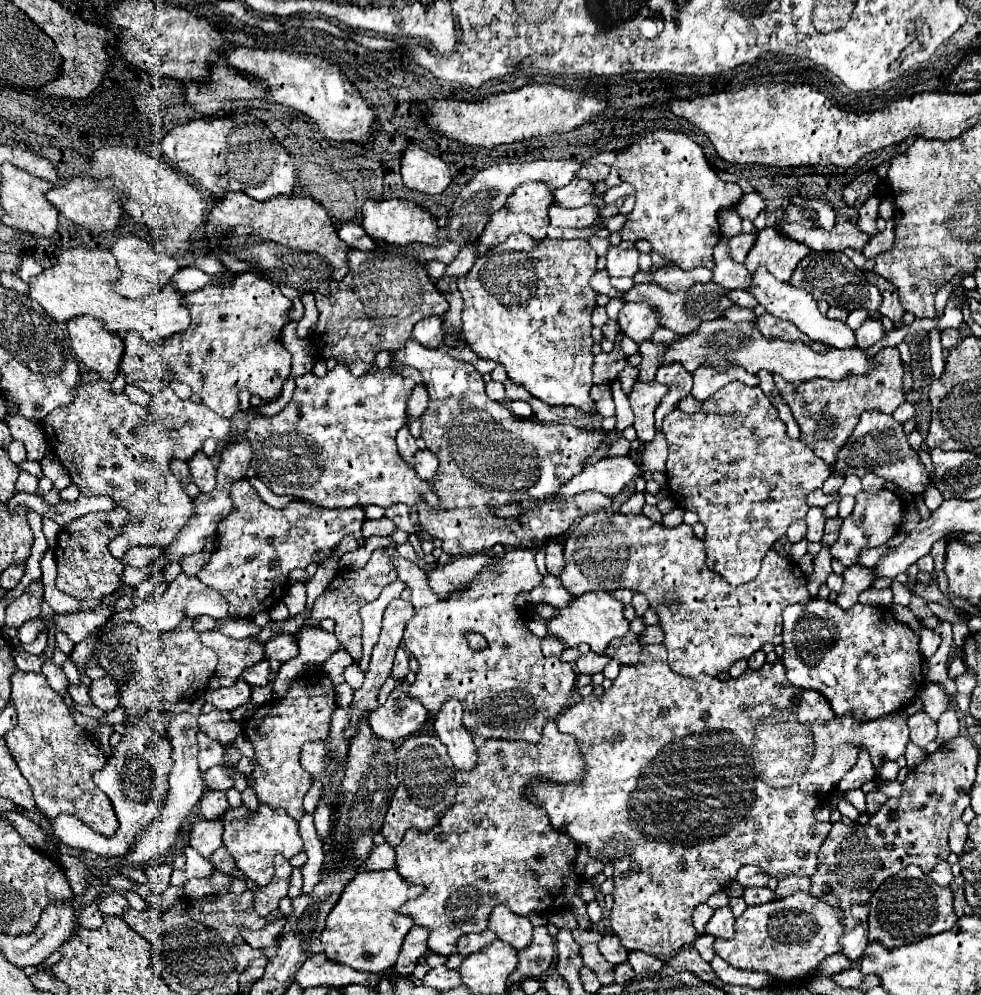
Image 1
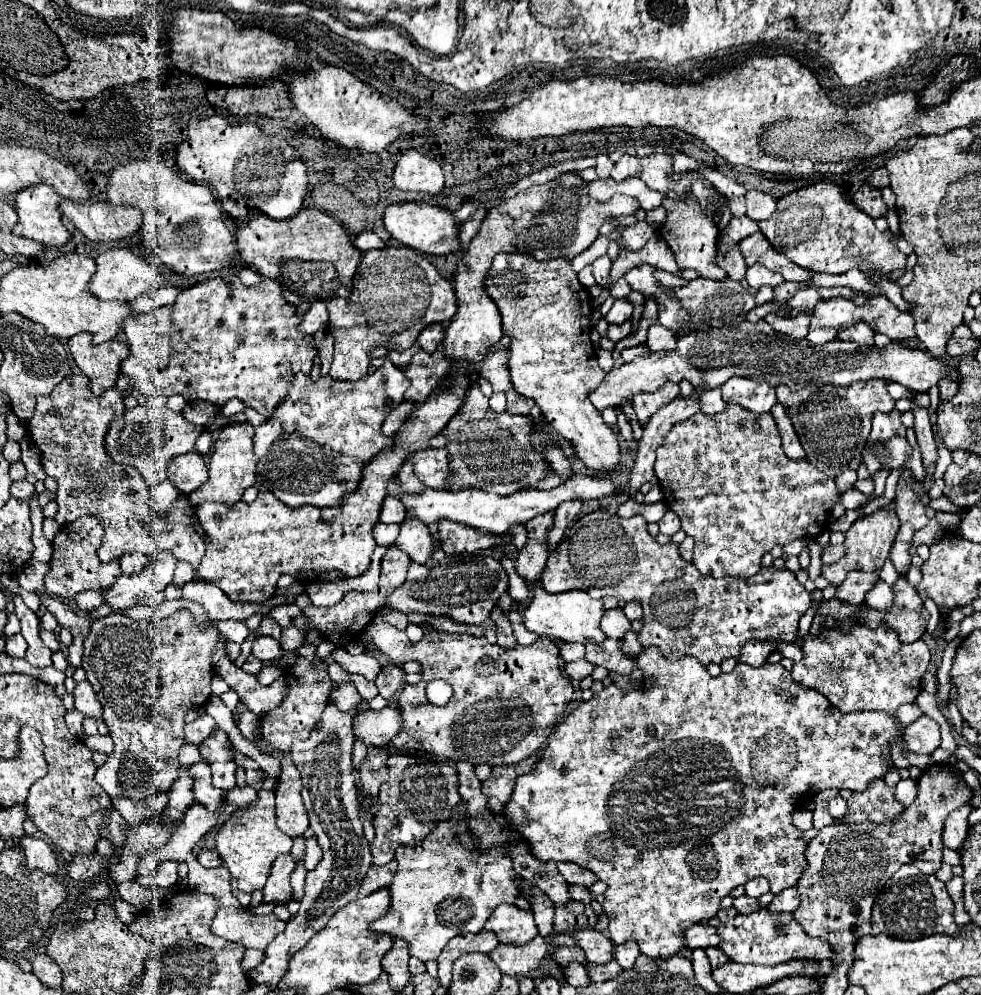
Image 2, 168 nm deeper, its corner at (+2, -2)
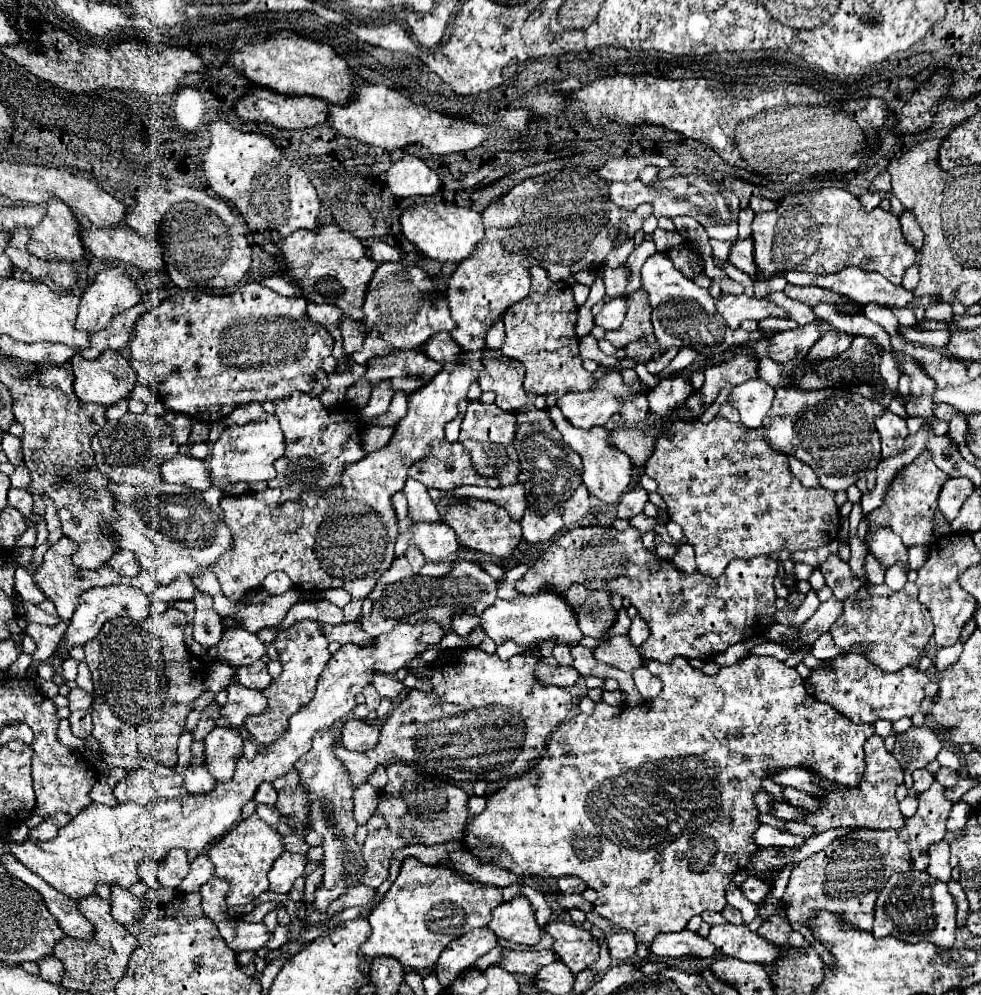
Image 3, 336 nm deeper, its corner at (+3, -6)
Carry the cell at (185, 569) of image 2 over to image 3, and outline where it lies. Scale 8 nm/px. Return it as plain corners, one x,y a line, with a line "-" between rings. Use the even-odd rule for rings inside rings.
181,574
177,582
171,582
167,586
161,586
159,590
155,590
151,594
151,600
153,602
165,602
165,604
171,606
177,600
193,600
195,594
197,594
197,590
195,590
191,578
185,576
185,574

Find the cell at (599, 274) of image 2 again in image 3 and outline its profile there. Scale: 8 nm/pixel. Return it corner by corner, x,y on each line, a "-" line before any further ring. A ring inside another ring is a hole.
599,268
599,274
603,276
605,280
605,288
607,288
607,296
609,298
623,298
625,296
625,286
627,286
627,280
629,280
629,270
627,268

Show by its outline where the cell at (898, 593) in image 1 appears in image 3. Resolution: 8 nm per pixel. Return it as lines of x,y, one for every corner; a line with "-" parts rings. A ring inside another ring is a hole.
869,552
865,558
865,578
871,584
883,584
883,576
885,576
885,566

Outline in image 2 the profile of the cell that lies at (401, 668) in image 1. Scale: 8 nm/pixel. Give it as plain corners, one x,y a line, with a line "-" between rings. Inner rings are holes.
388,664
388,666
382,666
378,678
376,678
376,686
380,690
380,696
384,696
386,700
390,700
404,684
404,668
402,666
396,666
396,664

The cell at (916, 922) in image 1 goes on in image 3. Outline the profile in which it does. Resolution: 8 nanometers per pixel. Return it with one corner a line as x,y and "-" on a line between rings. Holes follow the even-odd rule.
909,872
909,874
893,874
885,888
879,892
875,904
875,924
873,936
895,936
905,942
931,942
941,950
953,946
957,926
955,926
955,900
947,892
947,884
931,878
925,872

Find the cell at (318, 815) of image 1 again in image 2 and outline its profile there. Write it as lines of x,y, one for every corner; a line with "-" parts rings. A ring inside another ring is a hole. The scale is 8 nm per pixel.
308,838
306,840
306,856
304,856
306,870
314,870
320,860
322,860
322,848
318,846
318,838

